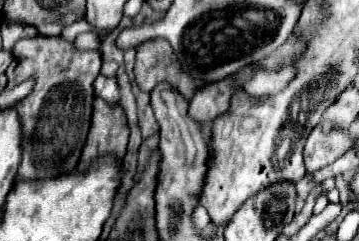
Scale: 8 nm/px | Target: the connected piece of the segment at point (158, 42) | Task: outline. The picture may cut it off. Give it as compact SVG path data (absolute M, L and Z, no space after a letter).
M150 39L138 45L134 75L142 91L150 91L160 81L168 81L184 95L184 99L190 99L194 95L194 89L198 89L198 85L202 83L182 73L178 59L170 49L170 43L164 39Z

